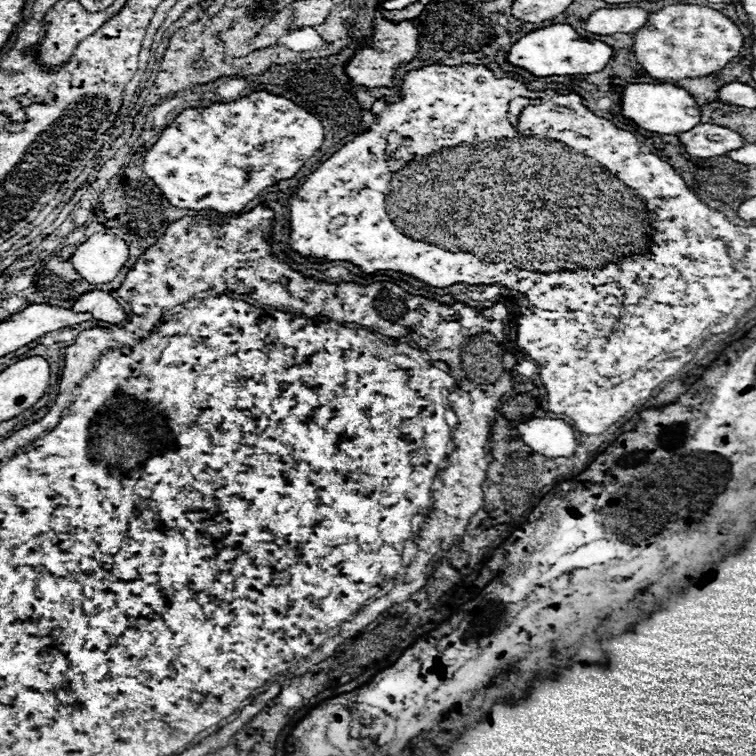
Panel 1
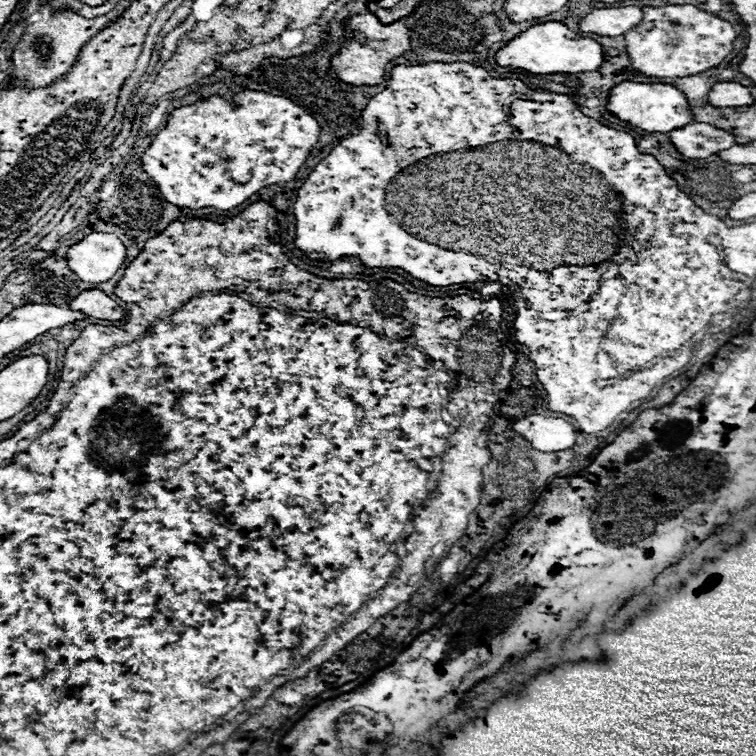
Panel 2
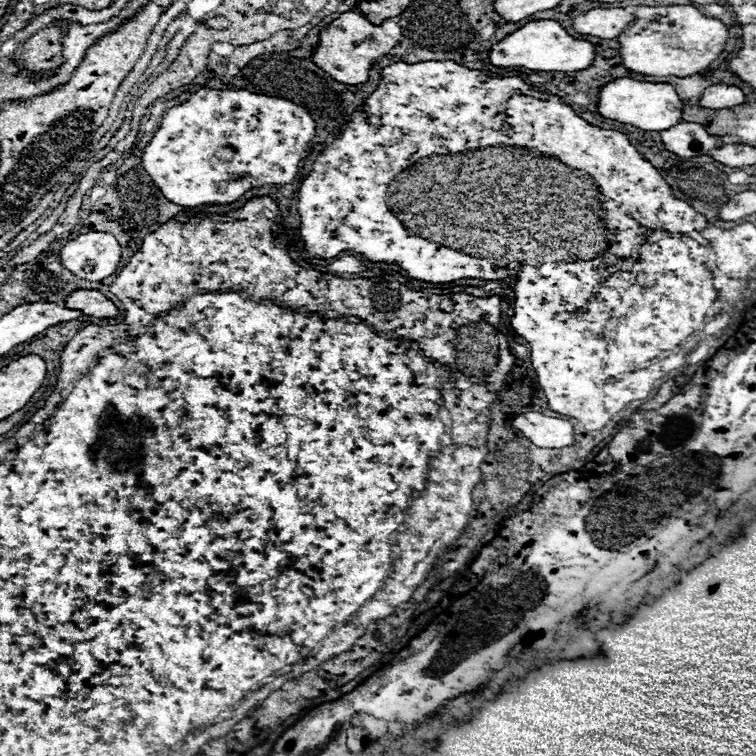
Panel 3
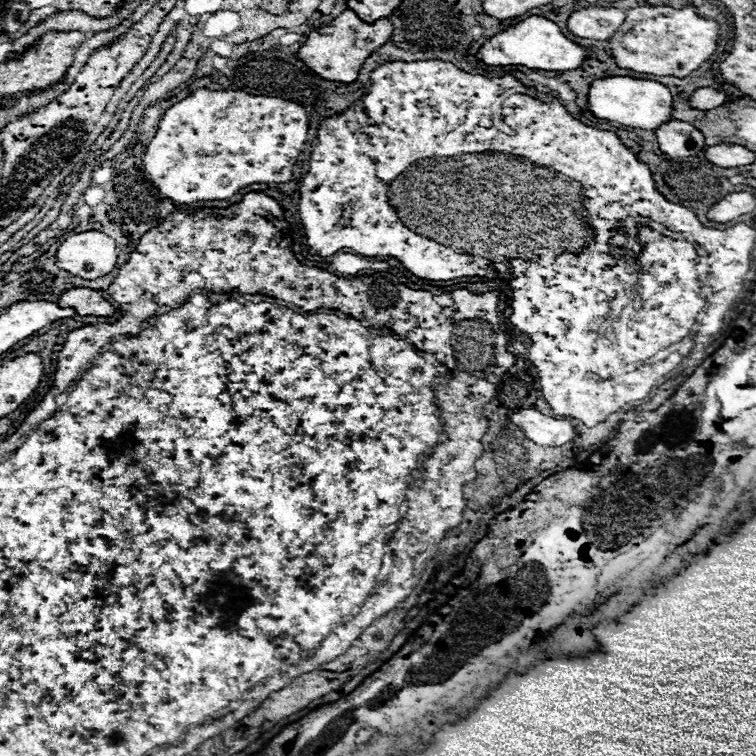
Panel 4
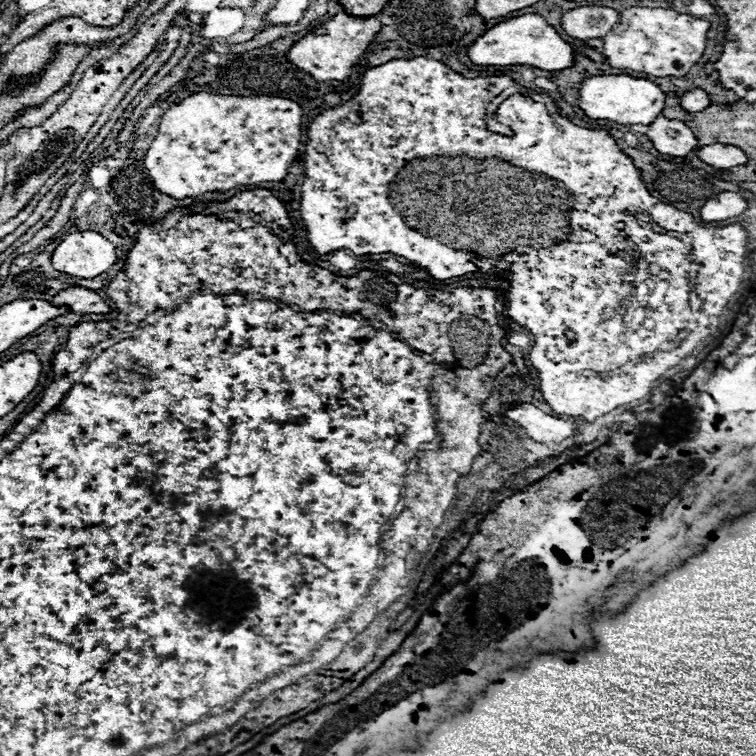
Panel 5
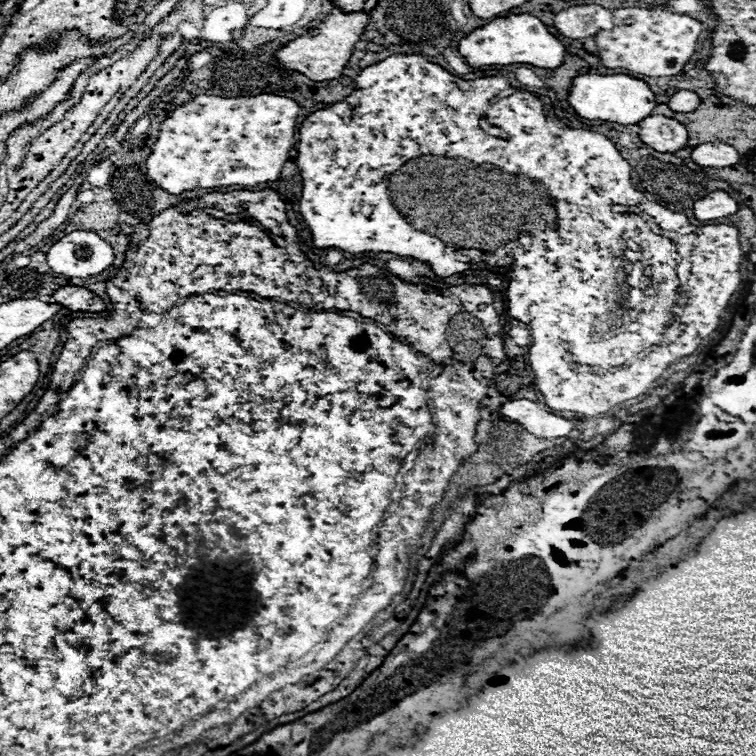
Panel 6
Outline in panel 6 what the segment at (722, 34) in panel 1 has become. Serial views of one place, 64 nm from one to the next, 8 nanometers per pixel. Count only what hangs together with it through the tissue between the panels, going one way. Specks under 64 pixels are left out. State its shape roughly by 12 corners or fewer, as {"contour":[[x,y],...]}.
{"contour":[[646,8],[612,10],[596,32],[606,68],[680,74],[702,24]]}

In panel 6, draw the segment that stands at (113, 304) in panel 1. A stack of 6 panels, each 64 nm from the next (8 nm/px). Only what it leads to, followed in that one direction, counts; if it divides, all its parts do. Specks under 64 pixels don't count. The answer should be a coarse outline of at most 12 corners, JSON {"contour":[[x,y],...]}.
{"contour":[[62,286],[48,302],[72,312],[102,312],[104,302],[82,286]]}

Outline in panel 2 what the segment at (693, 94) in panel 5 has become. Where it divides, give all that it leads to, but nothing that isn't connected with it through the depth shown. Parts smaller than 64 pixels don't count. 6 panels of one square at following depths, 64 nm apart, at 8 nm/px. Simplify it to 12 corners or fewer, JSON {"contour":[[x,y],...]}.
{"contour":[[718,82],[708,104],[752,104],[748,88],[738,82]]}

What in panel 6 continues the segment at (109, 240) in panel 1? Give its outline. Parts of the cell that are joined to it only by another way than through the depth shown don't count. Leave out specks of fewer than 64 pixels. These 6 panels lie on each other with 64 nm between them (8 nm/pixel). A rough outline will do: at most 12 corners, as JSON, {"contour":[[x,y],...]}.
{"contour":[[76,230],[50,246],[52,272],[90,278],[114,262],[96,232]]}

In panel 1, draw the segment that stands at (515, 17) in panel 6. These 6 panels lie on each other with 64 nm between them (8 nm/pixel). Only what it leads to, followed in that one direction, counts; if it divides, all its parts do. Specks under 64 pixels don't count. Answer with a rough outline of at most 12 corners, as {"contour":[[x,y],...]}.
{"contour":[[568,24],[528,32],[506,62],[534,76],[600,72],[612,48]]}

